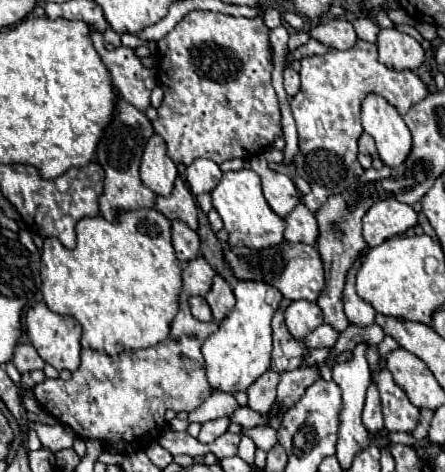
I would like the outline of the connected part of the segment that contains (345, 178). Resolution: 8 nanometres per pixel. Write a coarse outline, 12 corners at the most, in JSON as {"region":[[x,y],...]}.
{"region":[[377,45],[303,59],[291,99],[303,203],[317,213],[363,173],[363,97],[405,115],[427,89]]}

